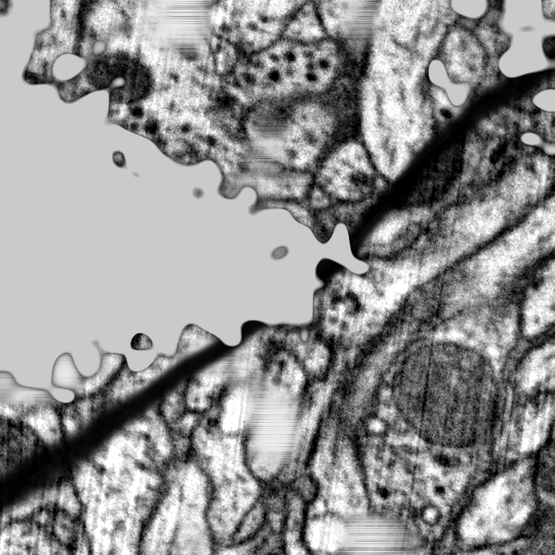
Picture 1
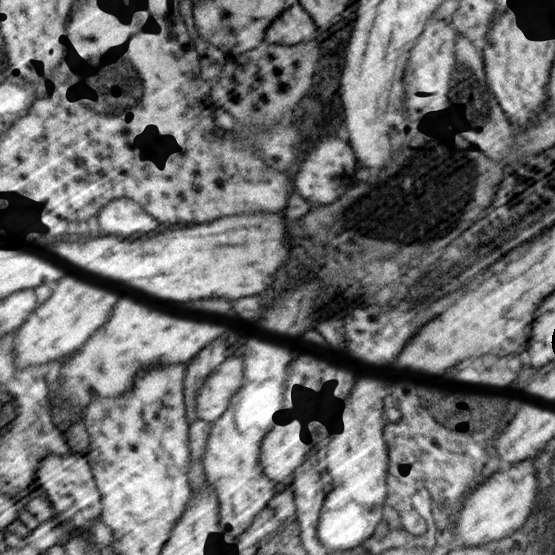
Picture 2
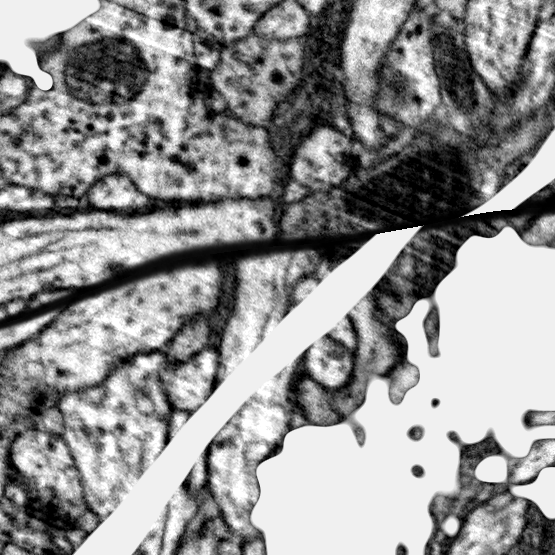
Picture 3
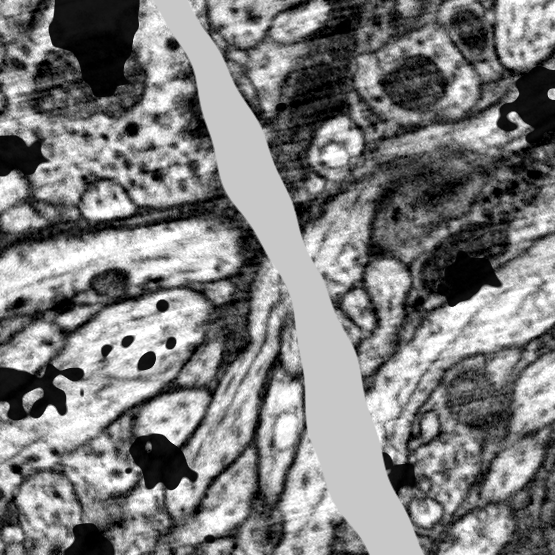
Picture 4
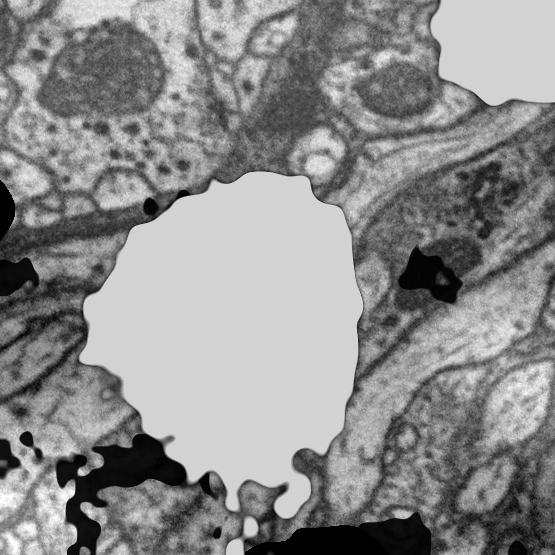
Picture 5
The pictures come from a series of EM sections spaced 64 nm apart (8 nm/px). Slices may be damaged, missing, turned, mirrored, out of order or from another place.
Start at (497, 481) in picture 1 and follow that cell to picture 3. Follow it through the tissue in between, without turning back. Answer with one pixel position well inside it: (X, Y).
(490, 529)

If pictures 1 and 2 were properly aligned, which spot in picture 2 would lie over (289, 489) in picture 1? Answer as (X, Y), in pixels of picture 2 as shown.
(307, 482)

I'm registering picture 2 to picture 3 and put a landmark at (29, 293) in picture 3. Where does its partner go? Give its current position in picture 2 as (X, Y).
(55, 278)

